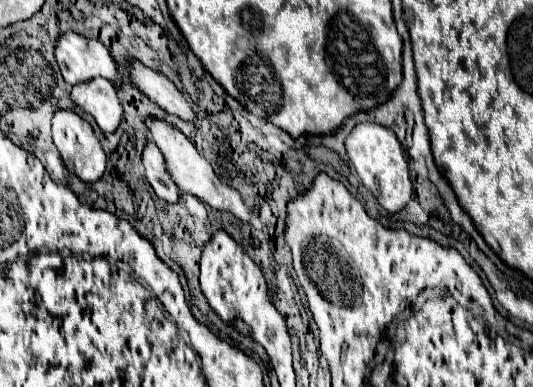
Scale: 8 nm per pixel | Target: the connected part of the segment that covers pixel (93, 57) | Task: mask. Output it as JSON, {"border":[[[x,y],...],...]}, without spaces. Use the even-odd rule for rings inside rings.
{"border":[[[65,33],[55,45],[55,57],[61,75],[69,85],[77,85],[93,77],[103,77],[117,91],[121,89],[123,81],[117,71],[115,59],[99,39],[87,39],[77,33]]]}

